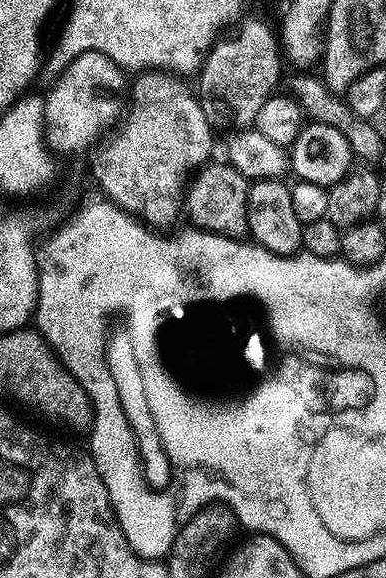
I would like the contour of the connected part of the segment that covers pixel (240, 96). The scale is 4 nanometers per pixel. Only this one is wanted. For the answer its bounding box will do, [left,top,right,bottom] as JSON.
[197,18,281,120]

